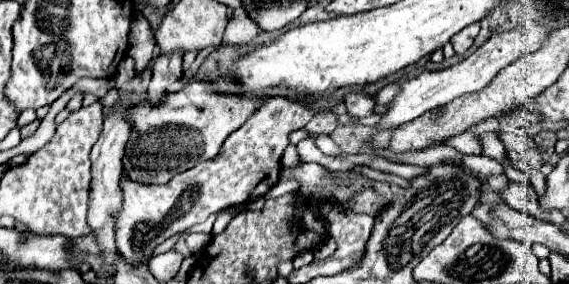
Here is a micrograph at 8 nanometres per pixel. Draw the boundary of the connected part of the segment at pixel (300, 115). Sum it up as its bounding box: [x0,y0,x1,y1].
[117,99,315,267]

